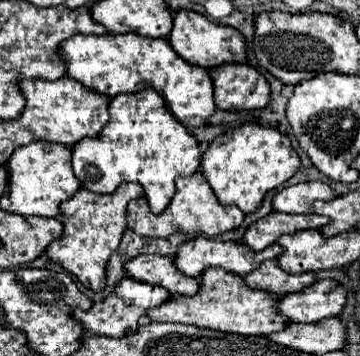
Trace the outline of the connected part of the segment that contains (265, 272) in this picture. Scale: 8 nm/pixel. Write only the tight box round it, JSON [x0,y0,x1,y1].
[244,259,316,297]

